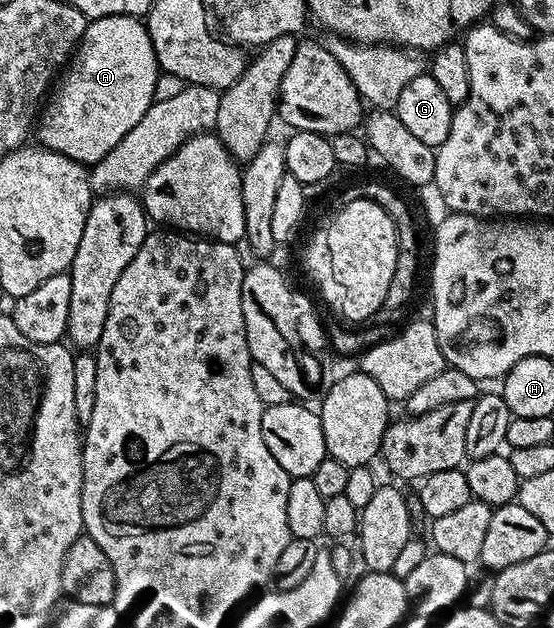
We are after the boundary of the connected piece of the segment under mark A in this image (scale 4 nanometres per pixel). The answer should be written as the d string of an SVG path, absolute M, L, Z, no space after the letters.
M104 16L98 20L89 20L71 63L64 69L40 109L39 123L35 128L35 136L41 139L38 140L40 147L50 148L52 152L63 154L86 166L98 164L133 129L135 122L147 114L154 101L158 75L157 59L148 27L138 17Z

